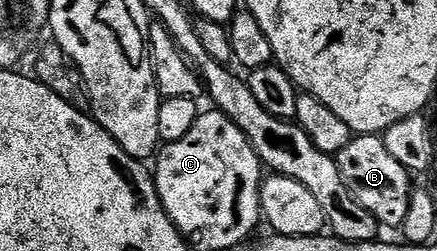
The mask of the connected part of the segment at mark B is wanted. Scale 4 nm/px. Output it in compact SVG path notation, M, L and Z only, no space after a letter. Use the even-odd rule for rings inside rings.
M374 134L353 137L352 142L334 157L346 188L356 197L358 204L362 204L362 208L366 208L366 212L370 212L370 216L374 216L381 227L403 227L414 188L408 180L409 170L402 168L402 164L398 164L398 160L386 152L383 137Z

